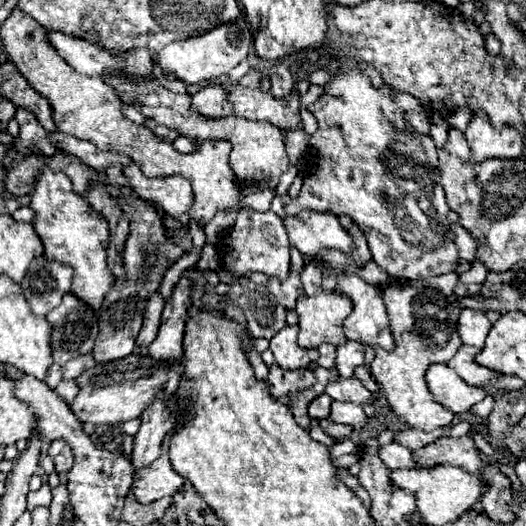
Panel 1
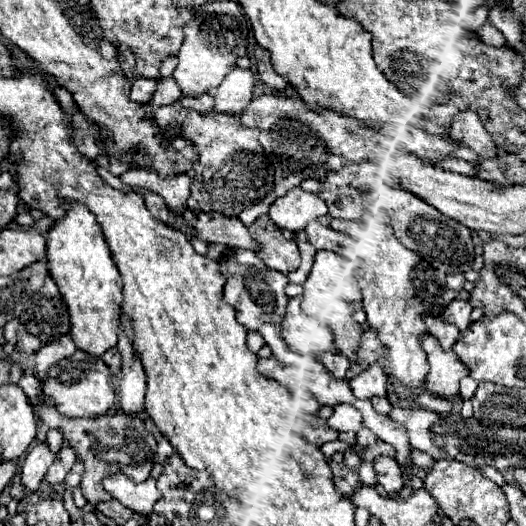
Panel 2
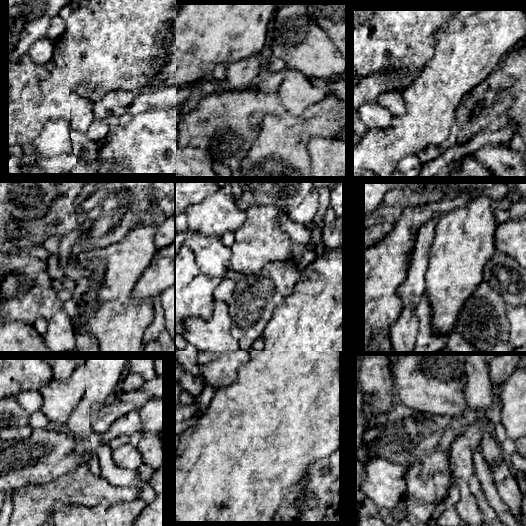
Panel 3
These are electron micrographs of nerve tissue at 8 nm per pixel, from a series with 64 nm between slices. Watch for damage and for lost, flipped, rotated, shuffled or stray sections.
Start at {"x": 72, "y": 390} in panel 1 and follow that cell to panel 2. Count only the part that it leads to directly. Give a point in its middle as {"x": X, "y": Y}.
{"x": 8, "y": 419}

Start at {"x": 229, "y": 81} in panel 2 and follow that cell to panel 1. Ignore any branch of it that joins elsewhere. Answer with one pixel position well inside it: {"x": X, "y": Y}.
{"x": 211, "y": 102}

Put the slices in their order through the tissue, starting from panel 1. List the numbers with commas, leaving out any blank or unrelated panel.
1, 3, 2

